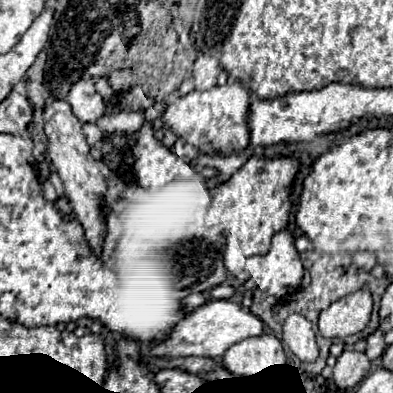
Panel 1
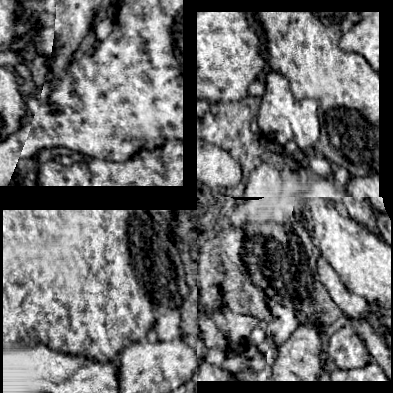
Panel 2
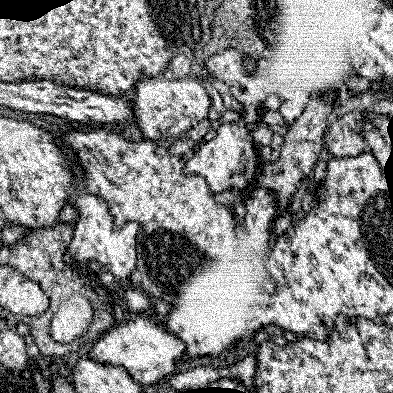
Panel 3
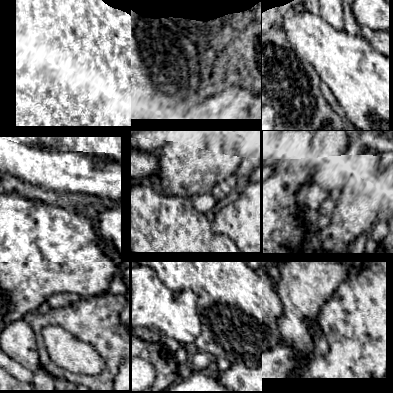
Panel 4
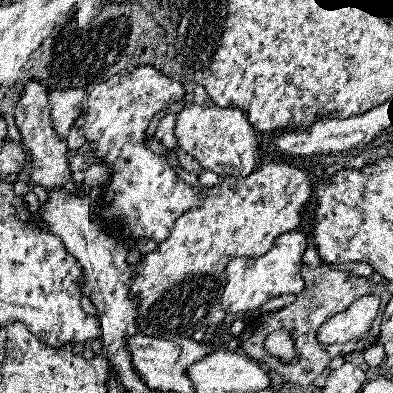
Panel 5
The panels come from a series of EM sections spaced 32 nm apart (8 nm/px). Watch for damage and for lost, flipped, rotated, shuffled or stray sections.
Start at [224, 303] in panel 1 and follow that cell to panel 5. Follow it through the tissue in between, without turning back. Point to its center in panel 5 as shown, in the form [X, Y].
[224, 376]

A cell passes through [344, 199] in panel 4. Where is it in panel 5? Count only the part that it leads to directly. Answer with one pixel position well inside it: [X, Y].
[49, 166]

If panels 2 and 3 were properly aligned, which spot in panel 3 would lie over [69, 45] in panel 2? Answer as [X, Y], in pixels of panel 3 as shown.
[278, 210]

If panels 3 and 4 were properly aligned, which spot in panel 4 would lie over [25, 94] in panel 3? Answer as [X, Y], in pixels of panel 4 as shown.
[67, 167]

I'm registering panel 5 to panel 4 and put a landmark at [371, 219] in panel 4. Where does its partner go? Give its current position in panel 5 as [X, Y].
[33, 178]

